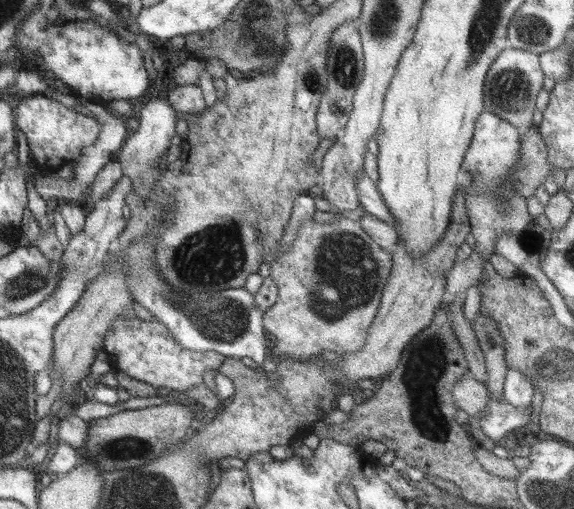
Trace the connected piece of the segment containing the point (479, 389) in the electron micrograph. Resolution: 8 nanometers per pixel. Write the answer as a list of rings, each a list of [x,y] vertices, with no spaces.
[[[466,374],[454,385],[453,398],[458,408],[466,417],[478,417],[487,407],[489,391],[484,384],[475,380],[474,376]]]

